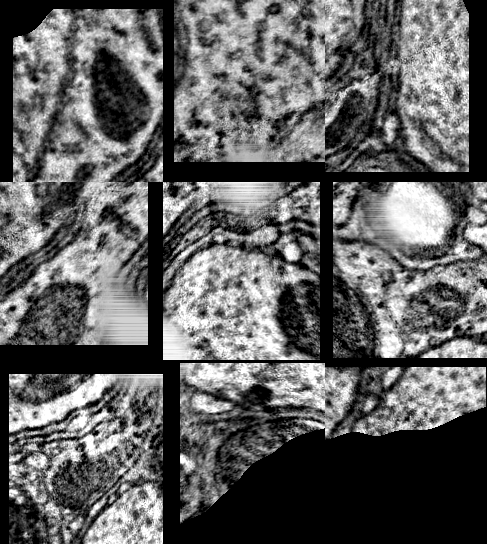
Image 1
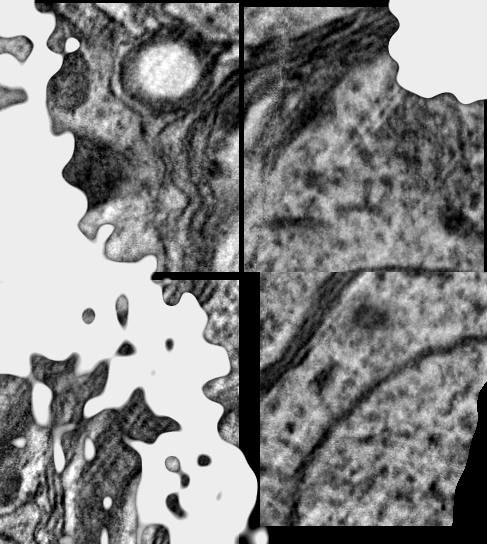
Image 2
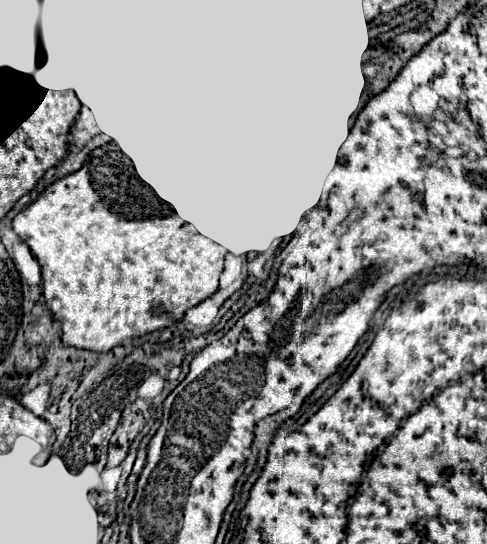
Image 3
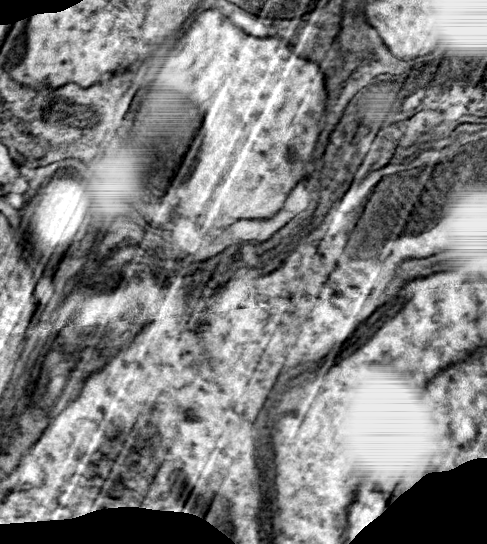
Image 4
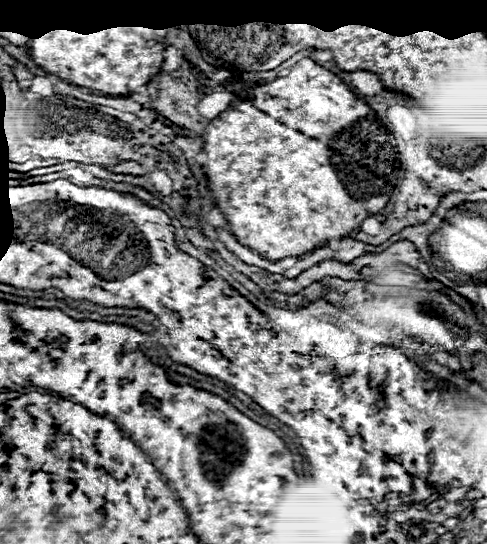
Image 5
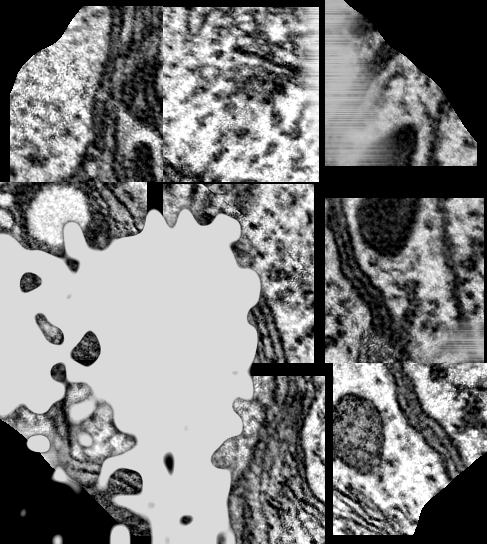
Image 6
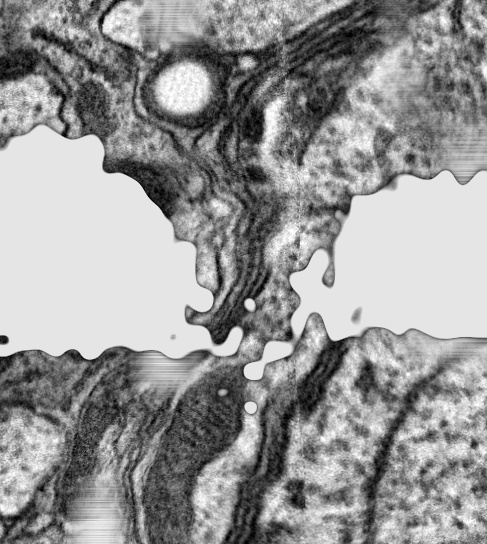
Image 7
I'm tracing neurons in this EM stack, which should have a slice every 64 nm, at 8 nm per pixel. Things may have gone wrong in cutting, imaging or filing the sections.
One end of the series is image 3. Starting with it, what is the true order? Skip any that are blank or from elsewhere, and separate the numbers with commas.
3, 4, 7, 2, 5, 1, 6

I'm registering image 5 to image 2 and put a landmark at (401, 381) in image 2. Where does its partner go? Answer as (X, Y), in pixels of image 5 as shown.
(155, 486)

